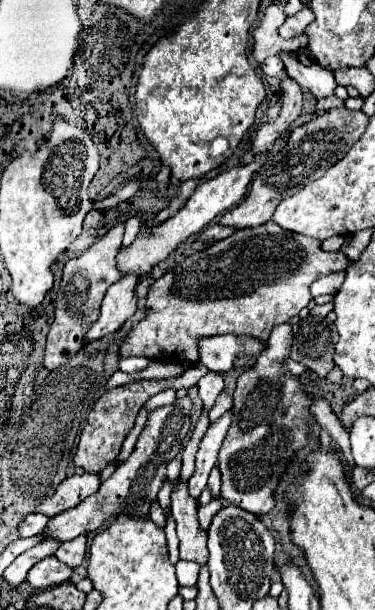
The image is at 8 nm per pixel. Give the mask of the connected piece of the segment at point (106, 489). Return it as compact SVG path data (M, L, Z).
M189 397L177 399L171 407L157 407L155 411L151 411L131 457L123 465L119 465L105 483L101 483L97 493L83 499L77 507L67 509L67 511L55 515L53 519L49 519L47 527L41 533L43 541L55 539L59 543L65 543L65 541L79 537L81 533L99 531L105 523L113 521L119 513L147 515L151 501L157 499L157 491L159 491L163 479L167 477L167 471L165 471L167 461L173 459L181 451L181 445L183 445L181 441L185 439L185 435L191 427L189 413L191 413Z

